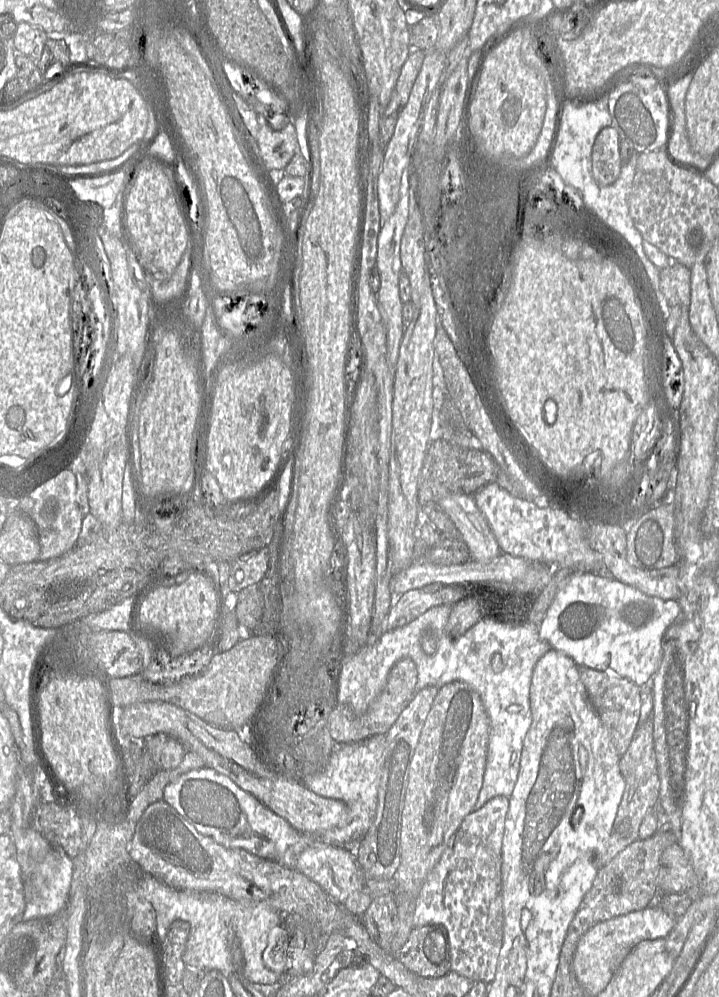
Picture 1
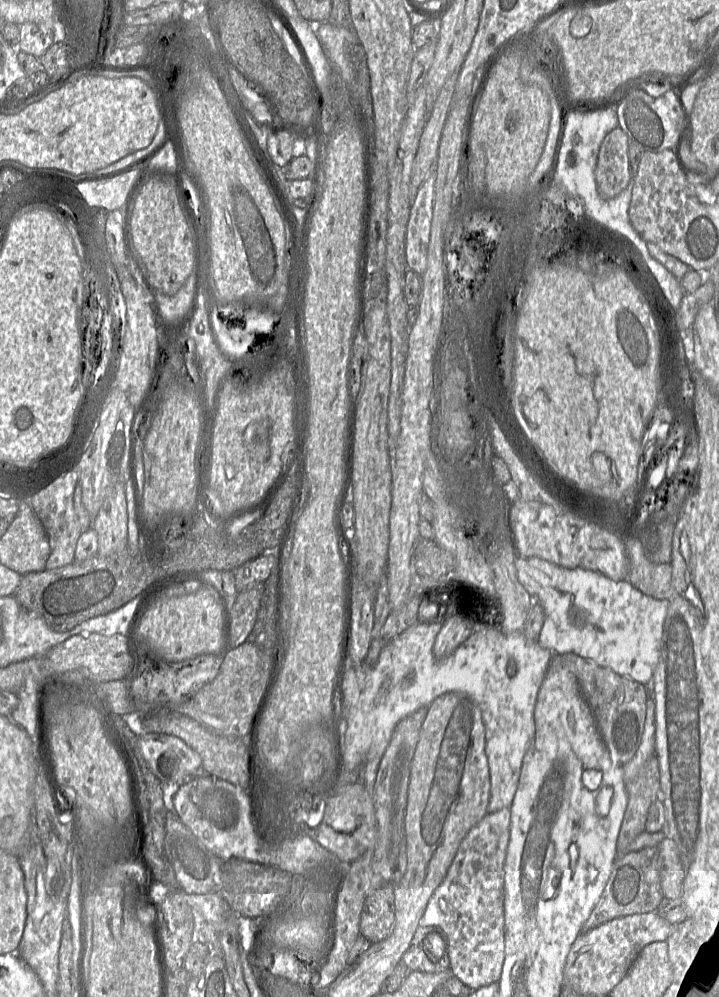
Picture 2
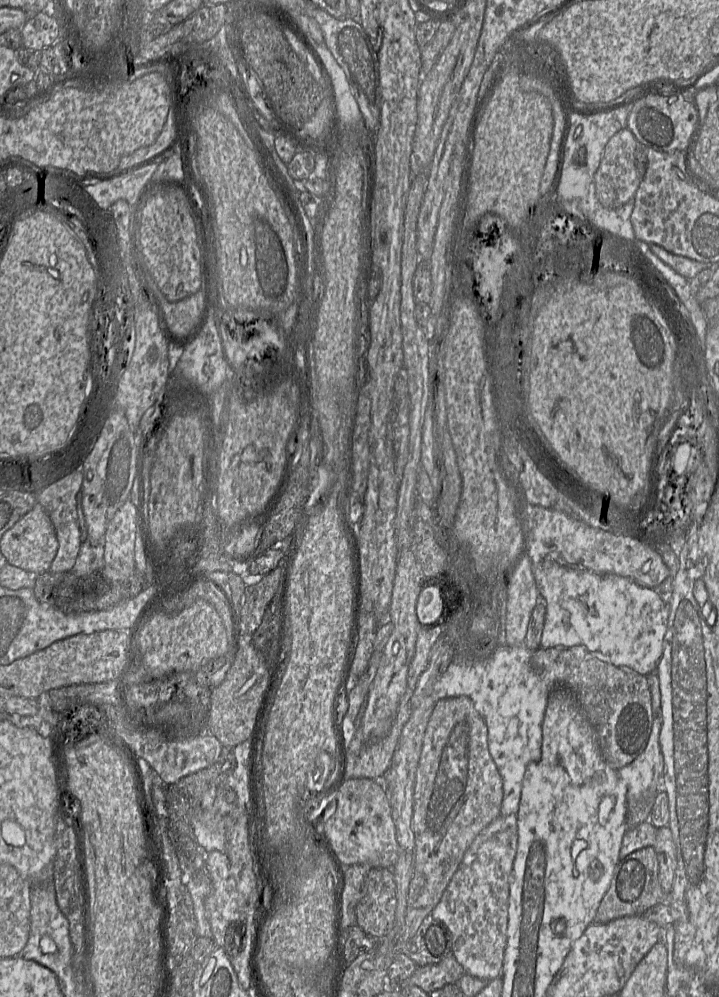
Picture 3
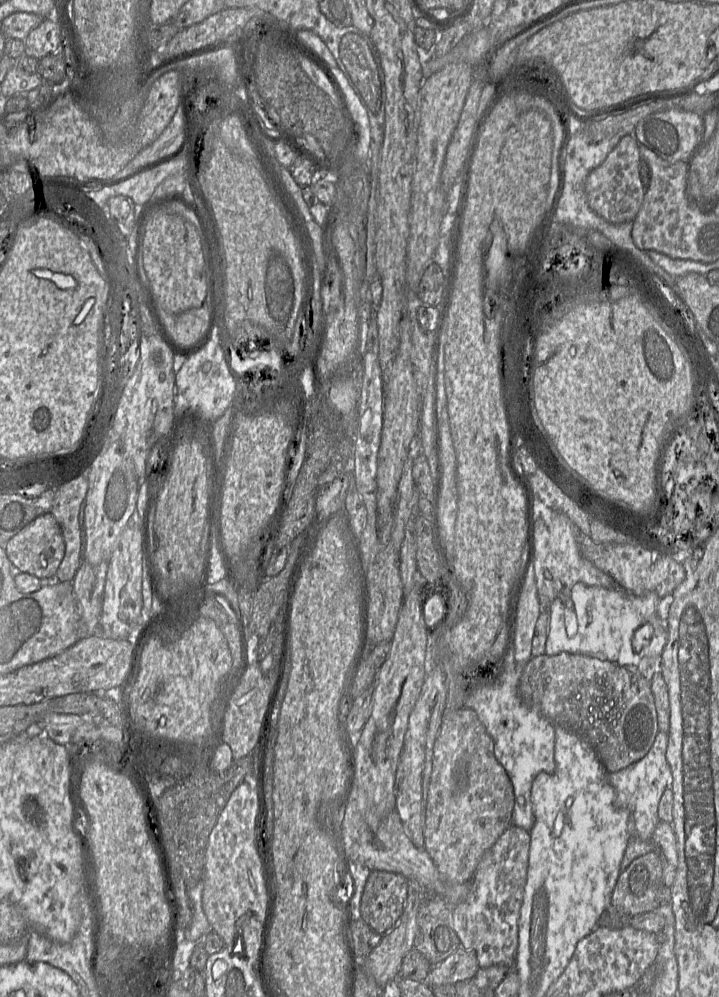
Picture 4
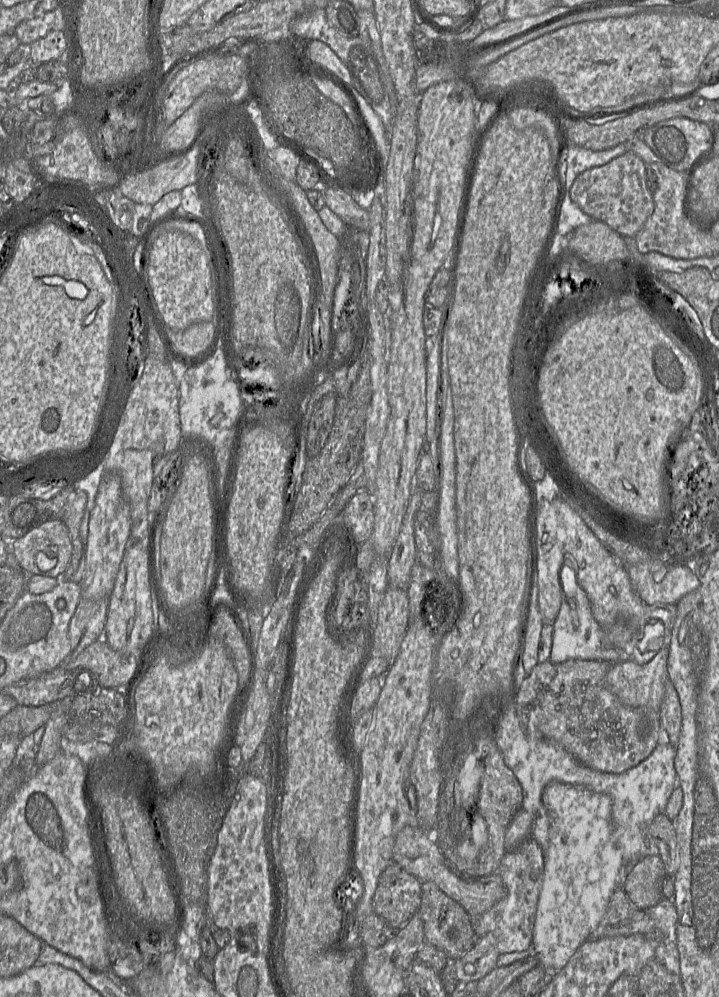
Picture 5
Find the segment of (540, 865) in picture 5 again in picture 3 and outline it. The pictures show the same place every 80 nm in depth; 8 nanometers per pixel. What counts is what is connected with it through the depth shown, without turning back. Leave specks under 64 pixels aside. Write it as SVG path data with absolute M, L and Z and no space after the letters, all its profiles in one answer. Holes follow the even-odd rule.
M500 815L466 850L430 916L442 922L453 939L453 956L466 974L487 981L502 977L507 945L510 876L518 845L516 815Z

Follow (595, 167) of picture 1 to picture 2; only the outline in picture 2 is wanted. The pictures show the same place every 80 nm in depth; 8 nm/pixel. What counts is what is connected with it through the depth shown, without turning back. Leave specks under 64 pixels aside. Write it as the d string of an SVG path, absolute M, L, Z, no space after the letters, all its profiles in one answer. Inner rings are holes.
M621 127L610 131L601 143L595 179L598 192L603 198L617 196L630 181L628 147L629 138Z

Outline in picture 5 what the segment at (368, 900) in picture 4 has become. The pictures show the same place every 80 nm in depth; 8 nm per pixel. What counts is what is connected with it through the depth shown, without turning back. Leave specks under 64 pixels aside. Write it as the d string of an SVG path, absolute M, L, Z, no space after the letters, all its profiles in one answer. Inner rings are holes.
M391 863L380 875L373 896L373 913L400 929L418 913L421 881L400 865Z

